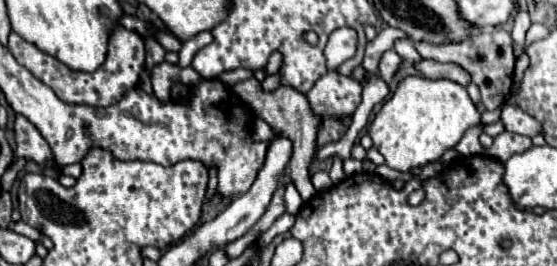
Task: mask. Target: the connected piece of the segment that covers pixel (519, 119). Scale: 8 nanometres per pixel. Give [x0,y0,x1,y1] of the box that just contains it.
[501,104,541,138]

